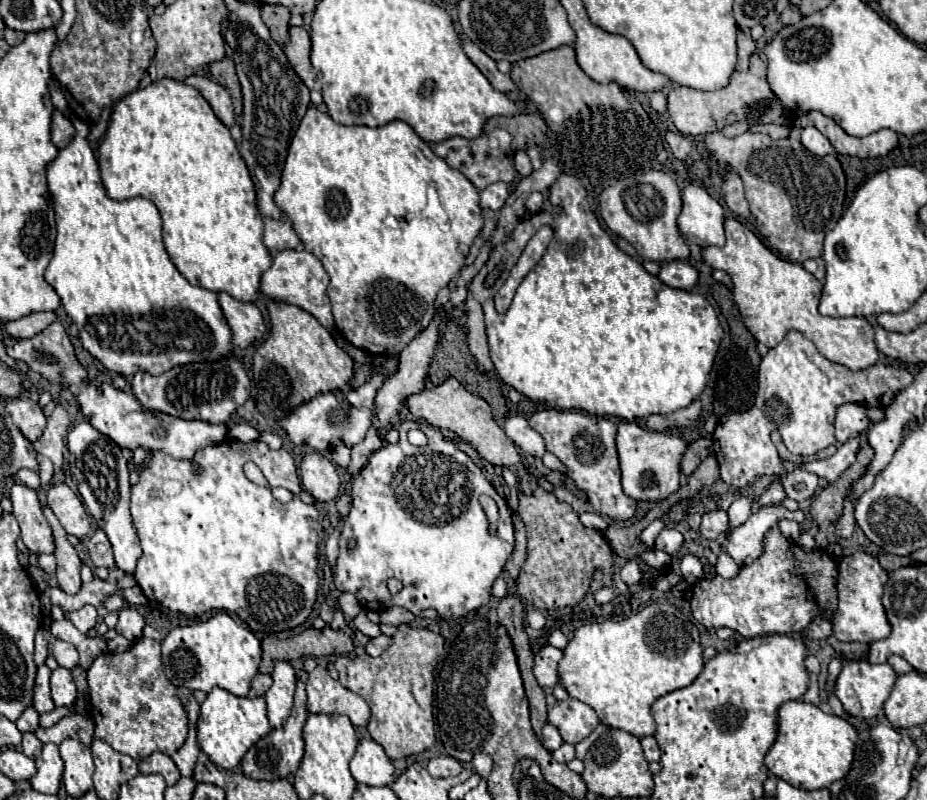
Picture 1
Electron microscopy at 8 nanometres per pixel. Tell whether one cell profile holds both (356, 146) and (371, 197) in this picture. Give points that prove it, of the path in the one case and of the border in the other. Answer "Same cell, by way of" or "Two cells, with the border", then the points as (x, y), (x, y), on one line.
Same cell, by way of (368, 185)

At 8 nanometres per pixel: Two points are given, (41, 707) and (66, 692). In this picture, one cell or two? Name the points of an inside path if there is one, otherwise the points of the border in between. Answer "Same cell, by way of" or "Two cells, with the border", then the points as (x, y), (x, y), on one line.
Two cells, with the border (52, 671), (50, 677), (50, 693), (56, 707)

